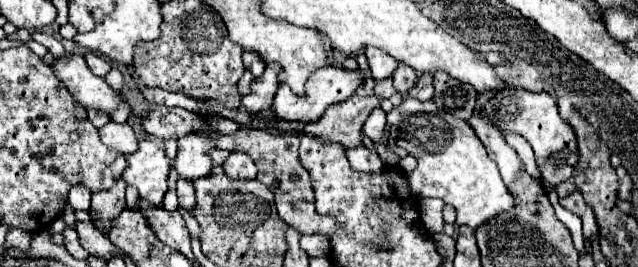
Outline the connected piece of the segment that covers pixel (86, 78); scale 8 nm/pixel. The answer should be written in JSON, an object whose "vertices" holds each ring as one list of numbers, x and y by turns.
{"vertices":[[68,55,64,59,54,61,52,65,56,75,66,85,70,95,84,107,84,109,98,109,112,115,124,97,120,97,104,79,92,75,84,57]]}

